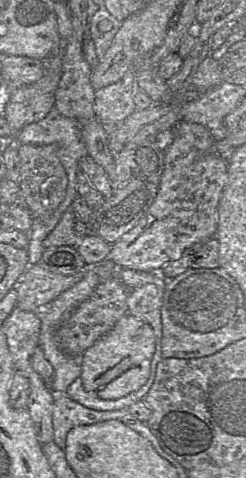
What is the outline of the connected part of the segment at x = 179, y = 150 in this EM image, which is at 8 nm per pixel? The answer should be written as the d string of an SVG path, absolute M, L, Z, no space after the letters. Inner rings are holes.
M179 120L172 128L173 142L164 151L164 169L158 192L138 223L113 245L108 259L135 271L160 272L165 264L179 259L184 250L212 238L218 221L218 204L227 180L228 161L213 151L214 139L209 130L197 123Z

